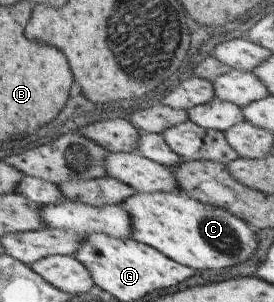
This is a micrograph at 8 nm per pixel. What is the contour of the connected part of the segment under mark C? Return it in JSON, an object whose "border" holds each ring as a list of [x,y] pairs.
{"border":[[[181,192],[137,193],[119,205],[123,205],[130,214],[133,225],[131,238],[156,248],[171,260],[194,270],[221,270],[237,266],[247,262],[257,250],[256,232],[244,220],[238,219],[228,210],[202,203]]]}

